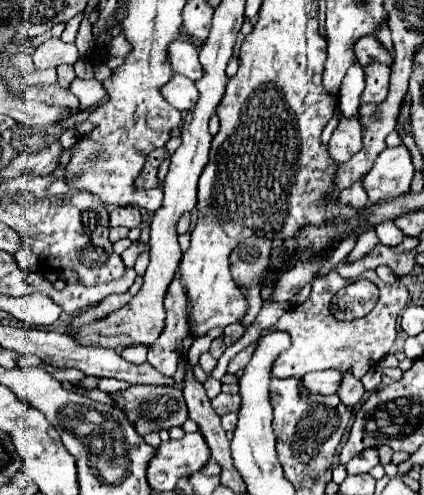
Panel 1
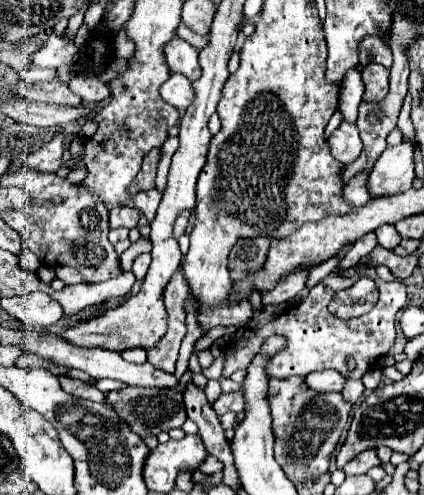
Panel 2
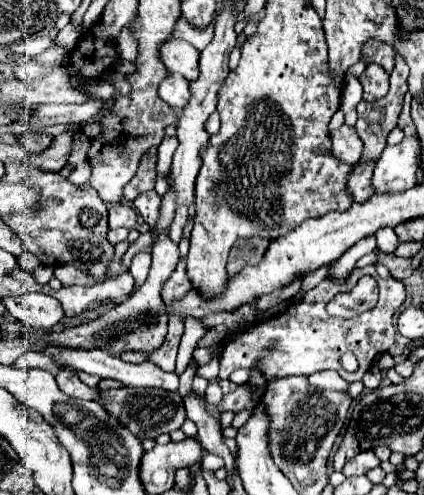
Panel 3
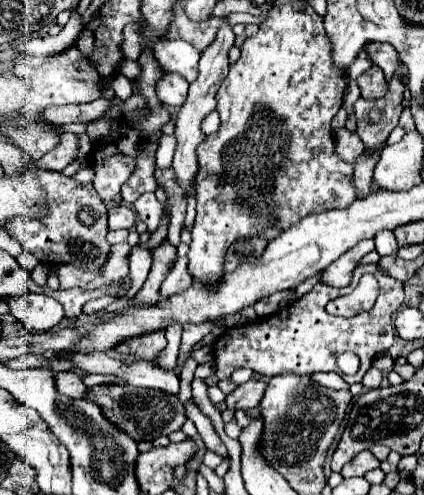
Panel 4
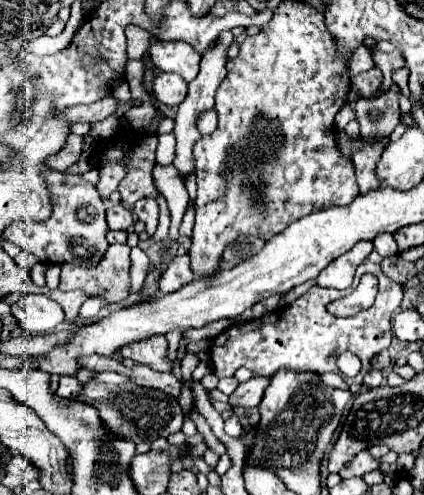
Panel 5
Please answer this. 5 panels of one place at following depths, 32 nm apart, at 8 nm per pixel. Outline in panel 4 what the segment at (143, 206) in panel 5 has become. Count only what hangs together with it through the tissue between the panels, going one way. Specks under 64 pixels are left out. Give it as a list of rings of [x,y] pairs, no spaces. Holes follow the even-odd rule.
[[[148,192],[144,196],[140,196],[136,202],[134,202],[134,210],[136,214],[140,216],[142,222],[148,224],[148,230],[154,232],[160,224],[160,216],[162,216],[162,204],[158,202],[156,194],[154,192]]]

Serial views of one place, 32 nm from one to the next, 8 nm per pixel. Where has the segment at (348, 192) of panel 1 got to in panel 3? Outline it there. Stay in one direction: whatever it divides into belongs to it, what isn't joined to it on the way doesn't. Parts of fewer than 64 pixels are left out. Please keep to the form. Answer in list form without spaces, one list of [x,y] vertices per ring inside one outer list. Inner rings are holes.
[[[364,164],[358,166],[356,172],[352,174],[352,178],[348,180],[348,192],[352,196],[354,202],[362,202],[368,200],[368,196],[374,194],[372,186],[370,186],[370,176],[372,176],[372,168],[374,164]]]

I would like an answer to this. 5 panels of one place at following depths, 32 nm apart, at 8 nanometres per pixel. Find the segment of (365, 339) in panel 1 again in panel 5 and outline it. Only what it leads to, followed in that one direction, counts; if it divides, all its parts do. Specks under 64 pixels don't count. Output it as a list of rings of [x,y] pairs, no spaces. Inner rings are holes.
[[[372,262],[360,264],[350,289],[357,287],[364,272],[370,272],[380,280],[380,292],[370,310],[364,310],[352,318],[332,316],[326,312],[326,304],[345,295],[345,290],[312,286],[304,296],[300,296],[290,306],[280,308],[274,314],[268,314],[264,318],[238,324],[238,326],[230,326],[218,338],[214,338],[210,344],[212,372],[218,378],[232,376],[242,366],[250,368],[256,376],[268,376],[268,378],[274,376],[282,368],[288,368],[294,372],[316,372],[316,374],[340,372],[336,366],[336,358],[338,354],[350,350],[362,360],[362,370],[354,378],[344,376],[344,380],[346,384],[362,384],[364,374],[370,370],[370,360],[390,346],[394,338],[392,336],[392,314],[402,304],[402,284],[384,276],[380,266]]]

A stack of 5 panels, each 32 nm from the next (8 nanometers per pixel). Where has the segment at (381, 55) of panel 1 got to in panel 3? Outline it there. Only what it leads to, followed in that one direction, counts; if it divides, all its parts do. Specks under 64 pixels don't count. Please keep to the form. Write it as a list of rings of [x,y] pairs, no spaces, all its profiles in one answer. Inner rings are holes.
[[[366,40],[362,44],[362,60],[364,62],[376,62],[386,72],[392,72],[394,68],[394,50],[390,44],[380,40]]]

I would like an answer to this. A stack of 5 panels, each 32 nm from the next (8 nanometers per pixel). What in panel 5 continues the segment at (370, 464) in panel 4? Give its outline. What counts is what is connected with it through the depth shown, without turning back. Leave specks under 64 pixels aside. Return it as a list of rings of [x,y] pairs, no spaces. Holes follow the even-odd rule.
[[[368,450],[356,454],[342,470],[340,476],[342,478],[352,478],[352,476],[364,476],[370,470],[376,470],[380,466],[380,462],[376,458],[372,458],[372,454]]]

